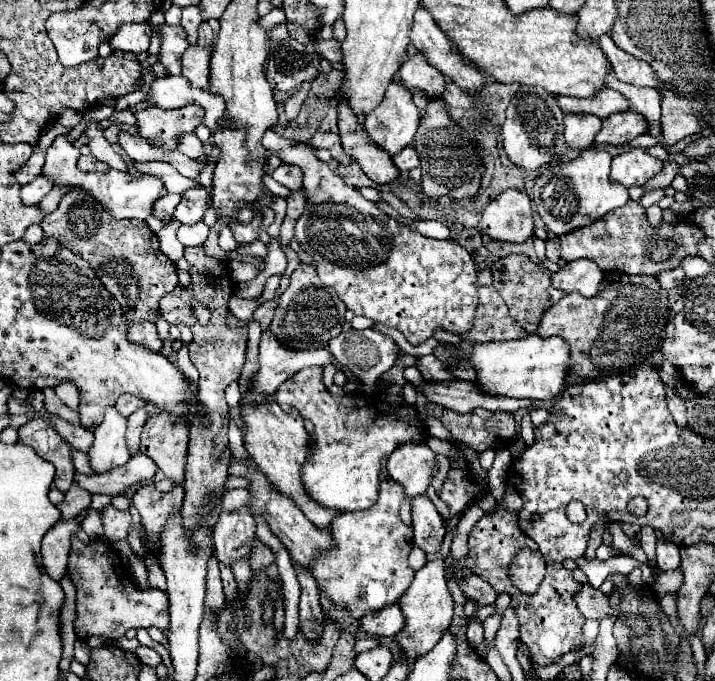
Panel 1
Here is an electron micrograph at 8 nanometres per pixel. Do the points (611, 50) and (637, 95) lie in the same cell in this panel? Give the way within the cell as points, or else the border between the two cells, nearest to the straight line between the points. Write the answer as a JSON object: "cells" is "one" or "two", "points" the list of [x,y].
{"cells":"two","points":[[614,74],[625,83],[635,84],[639,87],[652,87],[653,89],[656,89],[658,91]]}

